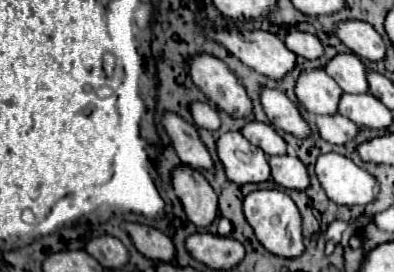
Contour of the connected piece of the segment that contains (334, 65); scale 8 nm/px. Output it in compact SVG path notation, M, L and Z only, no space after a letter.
M351 52L333 56L325 66L325 72L339 84L343 92L369 92L365 70L367 68L361 58Z

